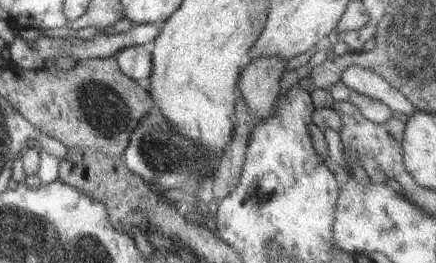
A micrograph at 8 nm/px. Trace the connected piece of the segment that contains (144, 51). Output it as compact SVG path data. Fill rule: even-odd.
M132 45L124 47L114 55L120 71L140 83L152 74L152 57L149 47Z

